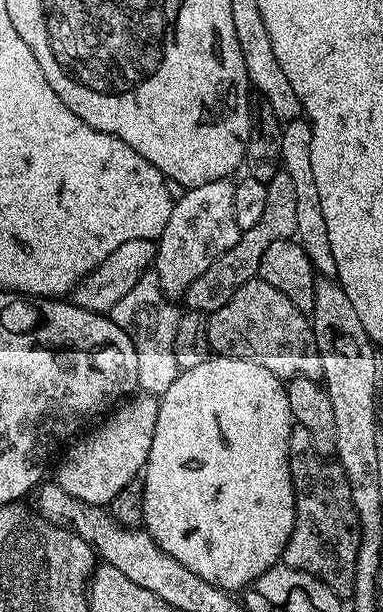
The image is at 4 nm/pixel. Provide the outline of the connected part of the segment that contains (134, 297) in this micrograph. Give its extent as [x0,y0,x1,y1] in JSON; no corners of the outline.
[109,271,181,396]

